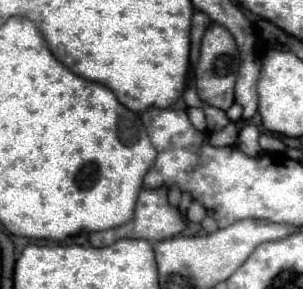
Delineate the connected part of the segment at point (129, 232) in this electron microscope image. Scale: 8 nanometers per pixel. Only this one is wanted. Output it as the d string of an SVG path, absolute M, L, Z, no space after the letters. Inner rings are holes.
M167 188L141 190L133 218L127 224L117 226L117 228L111 228L111 230L105 230L105 232L91 232L89 242L95 248L111 246L115 240L121 240L121 238L143 238L143 240L149 240L149 242L159 242L159 240L167 240L171 236L177 236L179 232L183 232L183 228L185 228L185 220L181 218L179 210L173 208L167 202Z

